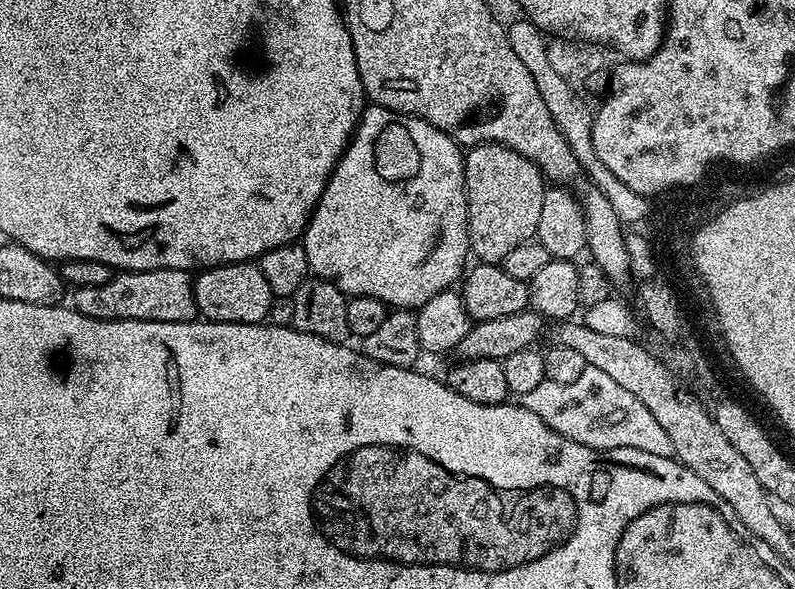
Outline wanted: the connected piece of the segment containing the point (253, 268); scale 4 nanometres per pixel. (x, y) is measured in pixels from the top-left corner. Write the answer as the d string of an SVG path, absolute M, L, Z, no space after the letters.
M259 263L220 264L217 268L203 269L194 280L194 298L197 313L205 320L214 322L234 322L235 324L262 324L269 319L272 311L273 295L266 278L262 278Z

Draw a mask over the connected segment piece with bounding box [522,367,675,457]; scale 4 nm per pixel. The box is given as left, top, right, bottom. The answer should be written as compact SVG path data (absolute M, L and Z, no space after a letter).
M588 367L582 370L578 382L554 382L544 379L538 382L535 390L529 390L523 396L526 410L538 414L550 430L578 442L607 450L610 448L633 448L646 450L650 454L675 457L674 445L662 425L650 414L650 410L623 386L618 386L605 371Z

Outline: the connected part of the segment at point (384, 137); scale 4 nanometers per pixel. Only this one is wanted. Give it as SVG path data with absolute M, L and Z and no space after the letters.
M380 104L365 107L364 113L360 116L360 122L356 125L355 132L352 133L352 139L340 155L340 161L336 163L335 170L322 190L322 198L312 211L308 225L304 227L302 243L306 250L311 275L322 280L329 280L349 298L354 296L378 298L392 310L419 310L426 302L430 302L430 298L434 298L434 294L451 289L455 285L452 283L456 279L457 283L465 275L466 265L470 260L468 195L464 193L464 158L465 153L461 145L457 144L448 133L438 130L433 124L427 124L420 117L391 112L389 108L383 108Z

